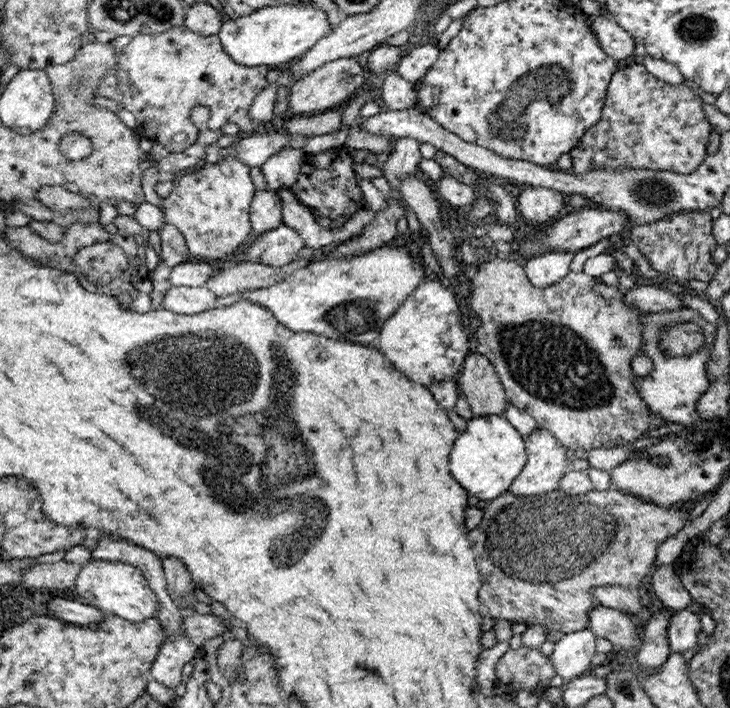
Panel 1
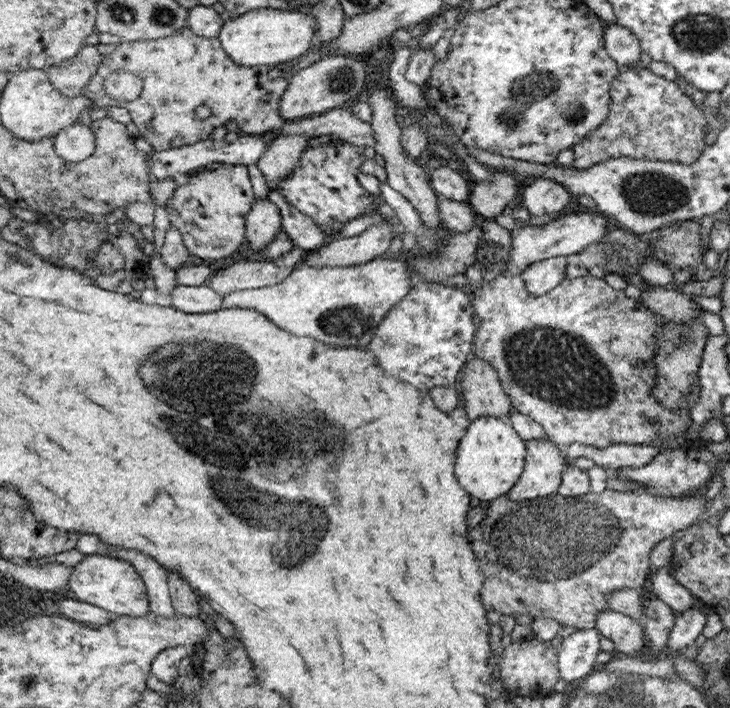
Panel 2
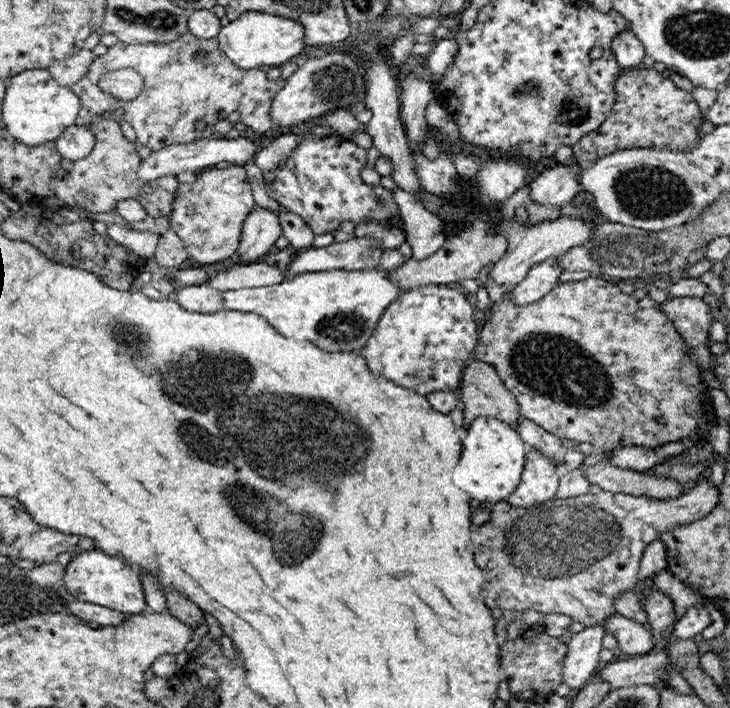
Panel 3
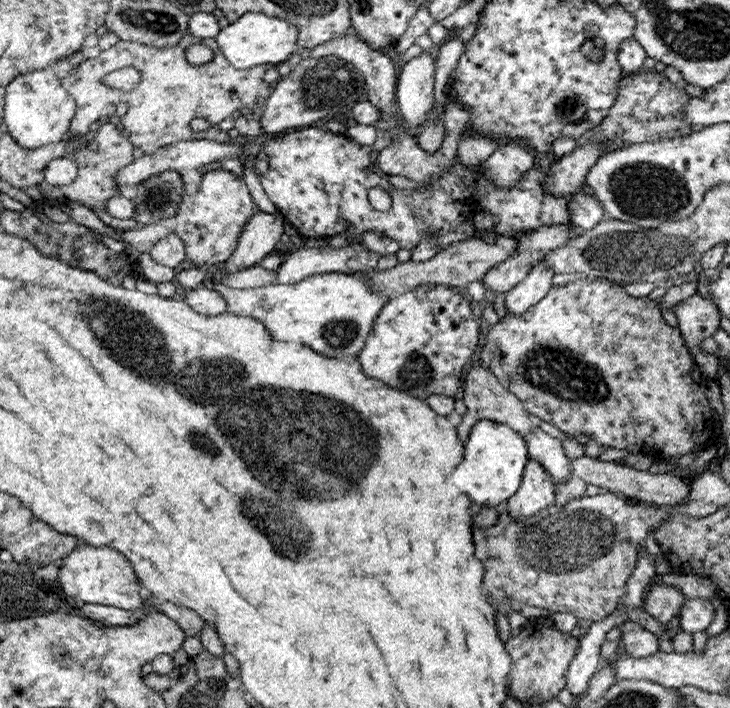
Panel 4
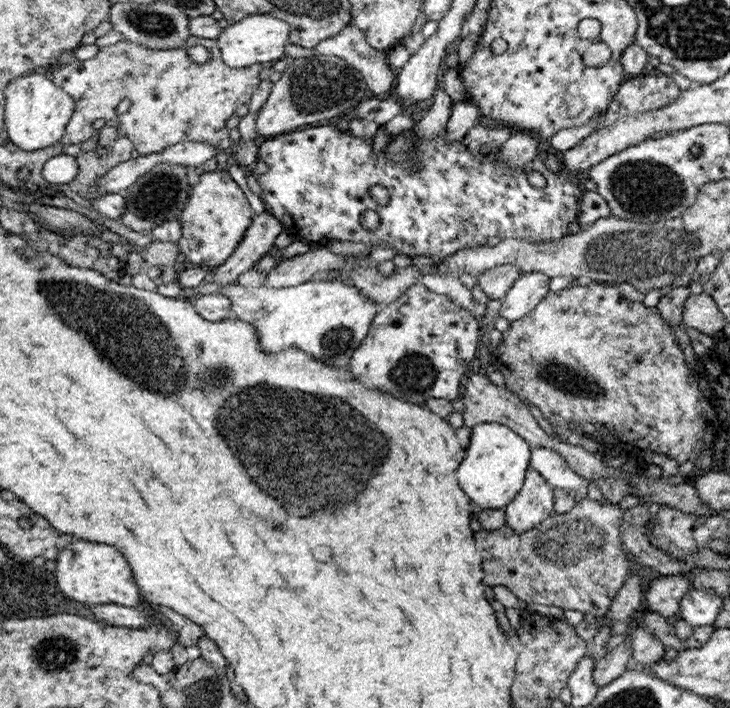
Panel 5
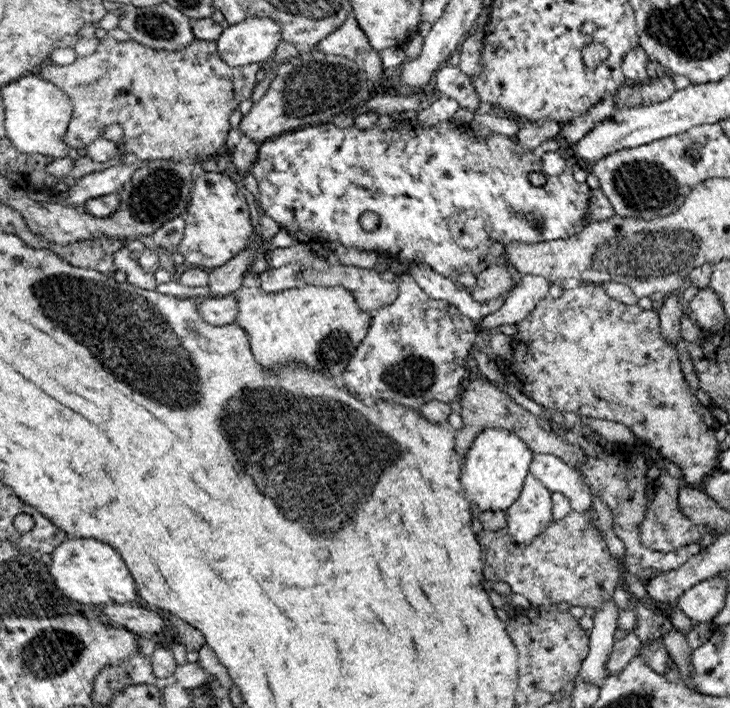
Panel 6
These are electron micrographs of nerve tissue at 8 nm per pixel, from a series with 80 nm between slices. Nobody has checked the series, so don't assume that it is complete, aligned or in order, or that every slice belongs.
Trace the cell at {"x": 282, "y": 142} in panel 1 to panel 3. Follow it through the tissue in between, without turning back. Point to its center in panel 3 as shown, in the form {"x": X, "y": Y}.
{"x": 185, "y": 157}

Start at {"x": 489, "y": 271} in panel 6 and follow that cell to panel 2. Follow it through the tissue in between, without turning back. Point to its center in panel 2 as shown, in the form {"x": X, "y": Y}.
{"x": 566, "y": 236}

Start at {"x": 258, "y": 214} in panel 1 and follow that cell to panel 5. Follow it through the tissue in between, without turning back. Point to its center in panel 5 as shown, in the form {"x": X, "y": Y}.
{"x": 259, "y": 240}

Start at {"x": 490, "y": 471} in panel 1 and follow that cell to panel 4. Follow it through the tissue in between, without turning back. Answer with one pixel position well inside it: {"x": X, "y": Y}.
{"x": 496, "y": 460}

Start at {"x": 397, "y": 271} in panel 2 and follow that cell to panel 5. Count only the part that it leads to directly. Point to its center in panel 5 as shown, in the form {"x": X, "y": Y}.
{"x": 330, "y": 320}

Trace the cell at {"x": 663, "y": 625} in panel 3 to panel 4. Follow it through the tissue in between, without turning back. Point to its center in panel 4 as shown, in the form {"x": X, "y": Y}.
{"x": 664, "y": 602}

